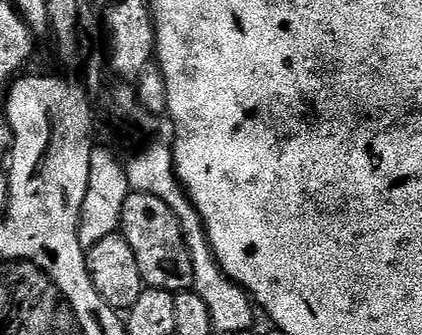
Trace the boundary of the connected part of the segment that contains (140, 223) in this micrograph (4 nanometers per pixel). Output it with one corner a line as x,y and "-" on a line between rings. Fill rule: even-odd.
129,193
126,204
122,204
122,220
119,233
124,235
126,244
130,244
135,258
138,260
138,272
142,272
145,287
162,288
173,292
188,292
193,289
194,264
190,252
186,248
186,240
182,236
182,228
178,224
178,216
158,200
158,196

